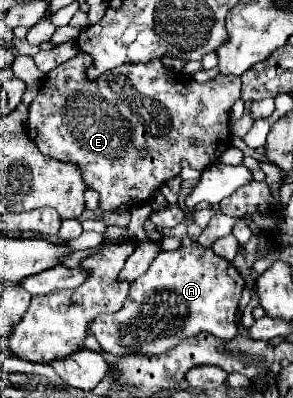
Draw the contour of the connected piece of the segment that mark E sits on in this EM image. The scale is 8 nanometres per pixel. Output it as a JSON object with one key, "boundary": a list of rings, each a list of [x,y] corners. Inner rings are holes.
{"boundary":[[[79,52],[75,58],[63,62],[45,76],[37,98],[29,106],[27,134],[43,154],[61,162],[73,162],[81,168],[85,184],[99,192],[101,210],[107,212],[147,202],[153,192],[181,172],[183,164],[203,170],[217,162],[229,148],[229,110],[239,100],[241,78],[219,74],[205,84],[197,84],[189,76],[167,70],[161,60],[121,64],[97,80],[89,80],[85,68],[89,68],[89,56]]]}

